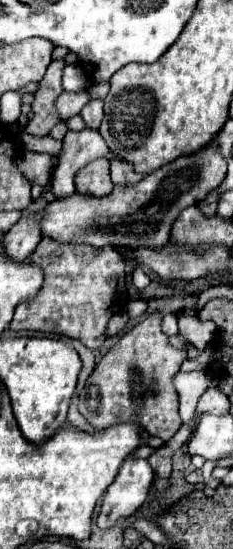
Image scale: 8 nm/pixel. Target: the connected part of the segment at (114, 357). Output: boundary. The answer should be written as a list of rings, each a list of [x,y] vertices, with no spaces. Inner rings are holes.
[[[152,311],[136,323],[120,341],[96,363],[84,389],[80,391],[80,413],[96,429],[138,419],[140,425],[164,441],[180,429],[178,393],[174,389],[174,375],[186,359],[186,349],[174,349],[168,335],[162,331],[162,313]]]

